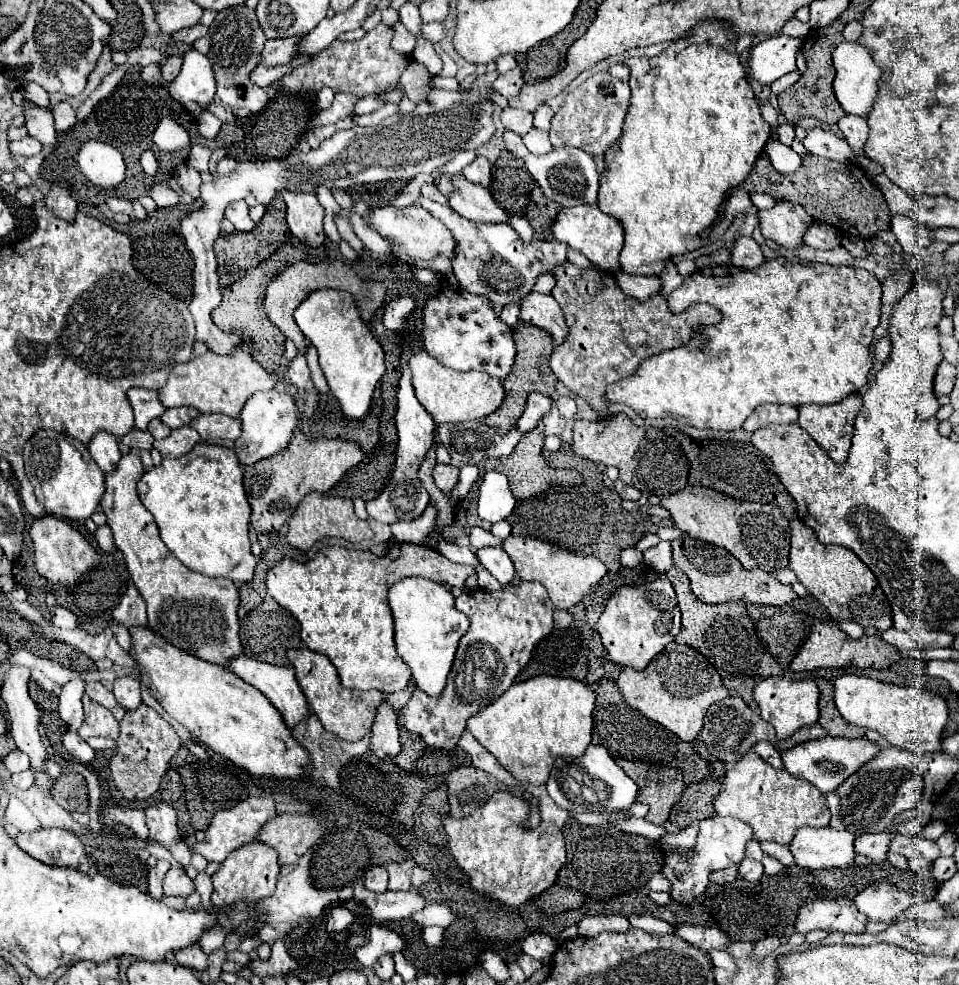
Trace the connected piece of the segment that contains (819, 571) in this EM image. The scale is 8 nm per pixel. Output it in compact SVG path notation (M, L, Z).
M802 521L792 523L792 547L790 547L790 569L798 581L828 609L834 621L852 619L864 629L890 629L893 627L891 605L884 591L880 589L874 573L854 555L850 549L840 545L822 545L814 531Z

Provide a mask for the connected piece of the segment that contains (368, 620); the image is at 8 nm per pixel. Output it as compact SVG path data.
M394 543L384 557L360 549L324 547L308 563L278 561L268 571L266 585L268 593L300 621L302 641L332 661L344 687L394 693L410 683L412 673L396 653L388 587L404 577L426 577L464 589L464 581L474 571L476 567L452 563L426 545Z

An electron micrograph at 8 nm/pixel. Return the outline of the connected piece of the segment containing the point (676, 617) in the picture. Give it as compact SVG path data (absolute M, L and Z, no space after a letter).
M664 573L660 575L662 577L648 585L642 585L642 581L638 585L622 585L608 599L606 609L598 619L598 633L608 657L614 663L642 669L680 633L680 609L676 603L676 593L668 577Z

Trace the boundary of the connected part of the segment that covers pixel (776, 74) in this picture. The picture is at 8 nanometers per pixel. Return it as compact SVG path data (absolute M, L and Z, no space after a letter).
M774 35L760 41L750 51L752 77L762 85L772 85L782 75L796 71L796 55L802 39L792 39L786 35Z

